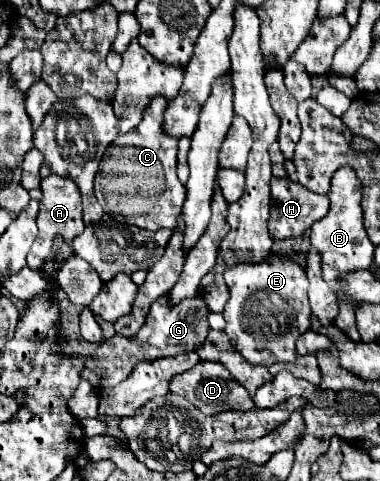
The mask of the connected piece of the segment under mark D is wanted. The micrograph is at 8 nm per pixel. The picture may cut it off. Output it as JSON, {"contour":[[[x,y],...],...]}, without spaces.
{"contour":[[[199,362],[189,372],[173,376],[169,390],[171,390],[171,394],[179,394],[179,396],[187,398],[193,406],[197,406],[207,416],[215,416],[215,414],[227,412],[227,410],[249,410],[255,406],[251,396],[247,394],[247,390],[241,384],[237,384],[233,380],[233,376],[221,364],[215,364],[215,362]]]}

